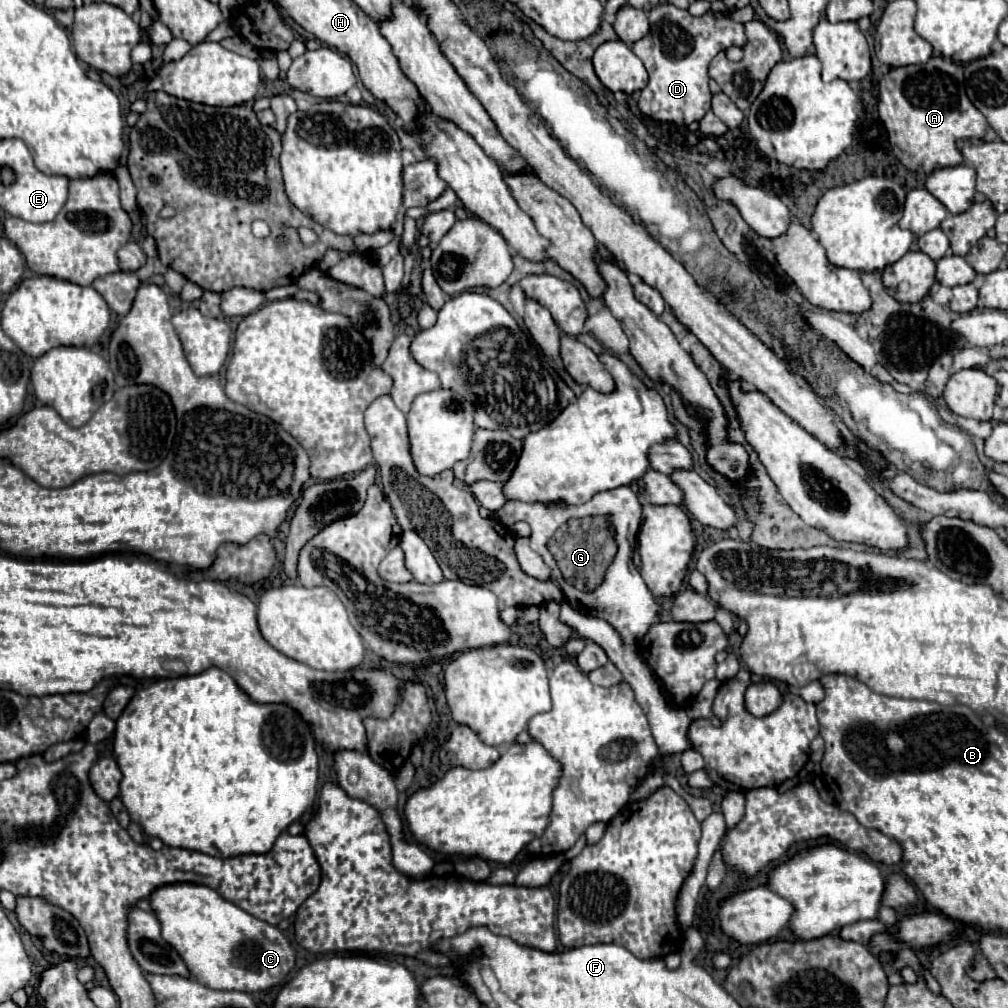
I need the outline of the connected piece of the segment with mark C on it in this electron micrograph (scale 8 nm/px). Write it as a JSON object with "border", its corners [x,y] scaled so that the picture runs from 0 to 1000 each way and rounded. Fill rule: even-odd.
{"border":[[[174,875],[170,879],[158,879],[154,887],[150,887],[148,897],[158,911],[162,933],[170,938],[174,938],[176,946],[182,950],[184,958],[189,962],[189,968],[197,972],[199,976],[213,980],[213,982],[237,982],[237,984],[261,984],[269,978],[283,972],[283,968],[293,958],[293,944],[287,938],[285,931],[275,919],[269,919],[231,895],[217,889],[213,883],[201,877],[191,875]]]}

